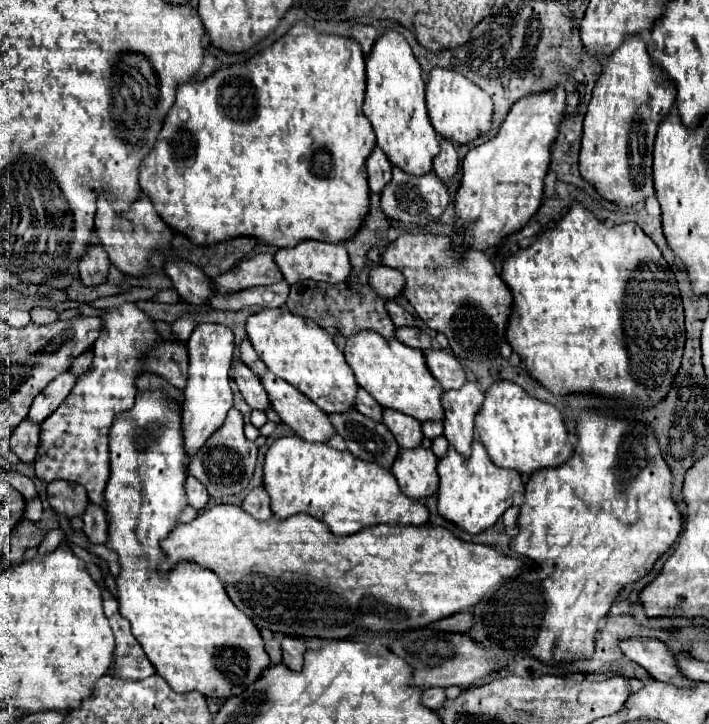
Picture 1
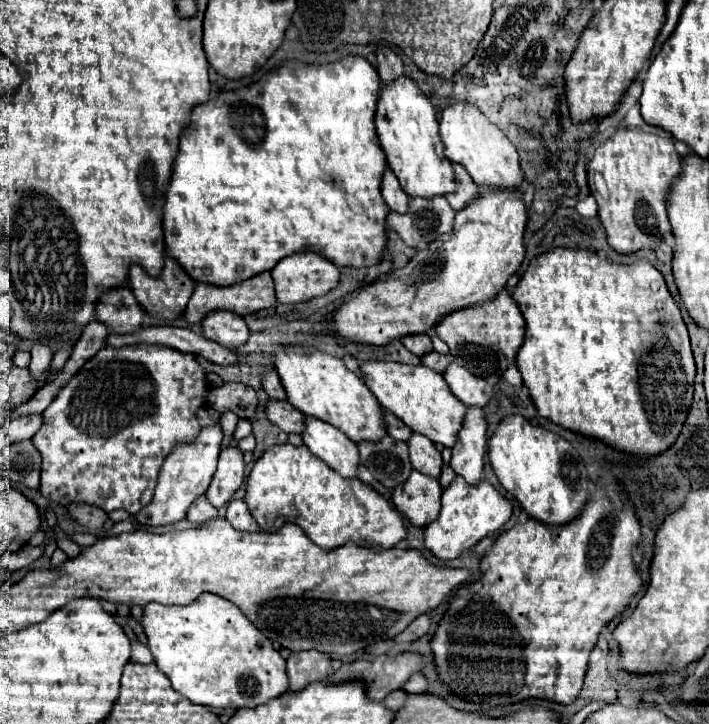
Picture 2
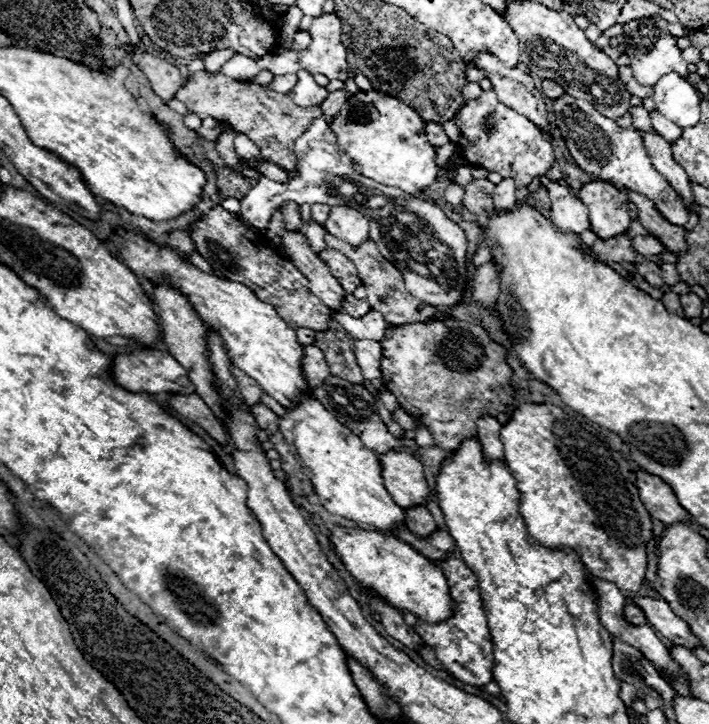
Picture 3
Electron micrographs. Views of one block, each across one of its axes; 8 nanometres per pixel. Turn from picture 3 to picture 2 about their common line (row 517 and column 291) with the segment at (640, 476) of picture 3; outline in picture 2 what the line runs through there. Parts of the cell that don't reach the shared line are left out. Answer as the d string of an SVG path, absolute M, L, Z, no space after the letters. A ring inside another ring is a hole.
M318 650L292 652L286 660L286 670L290 678L290 690L302 690L306 684L322 680L332 672L328 654L322 654Z

